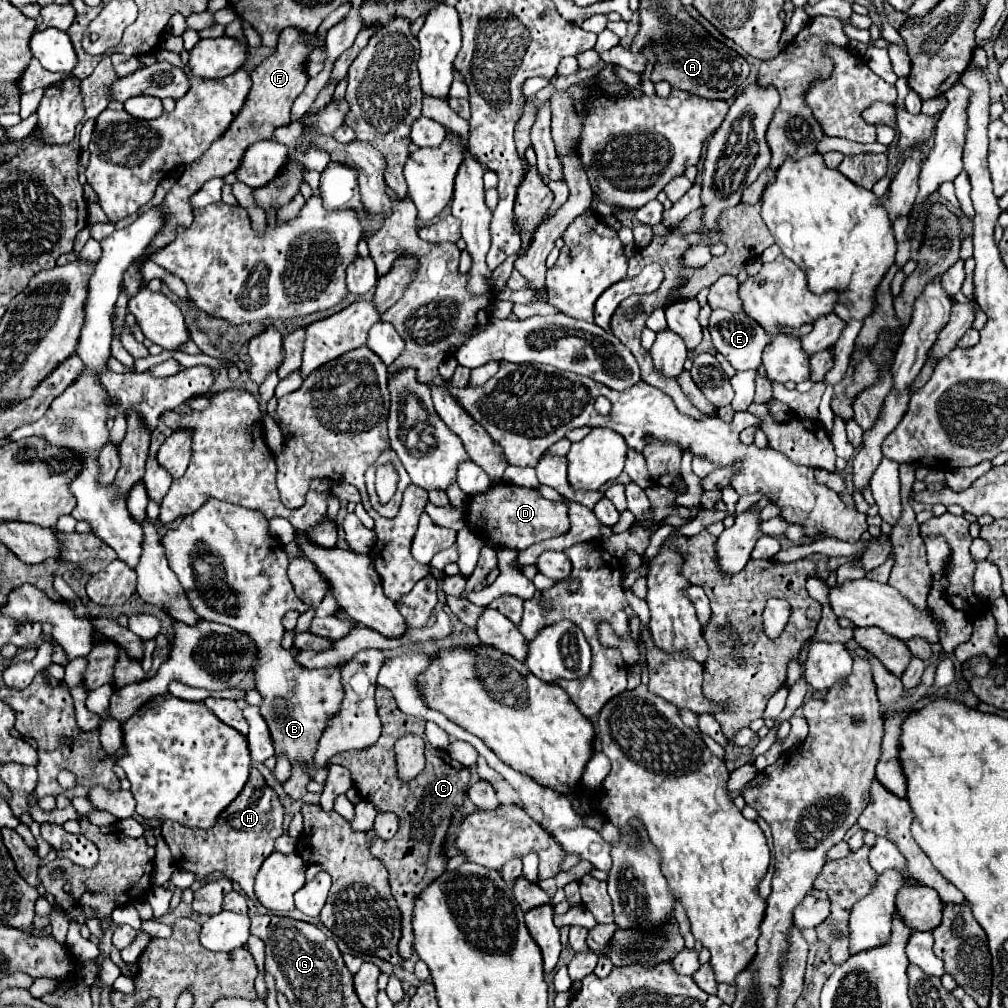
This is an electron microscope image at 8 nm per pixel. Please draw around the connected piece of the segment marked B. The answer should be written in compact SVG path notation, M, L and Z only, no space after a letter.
M210 499L198 511L186 515L176 529L170 529L162 543L170 569L178 575L194 611L208 621L248 633L256 643L258 663L254 675L256 689L262 695L260 713L270 727L276 753L288 753L290 761L306 761L310 777L324 783L328 769L314 771L312 757L326 721L342 701L340 669L300 669L290 651L280 645L286 631L282 625L284 613L290 609L304 613L310 607L292 589L286 575L288 557L278 539L270 535L266 517L240 505Z

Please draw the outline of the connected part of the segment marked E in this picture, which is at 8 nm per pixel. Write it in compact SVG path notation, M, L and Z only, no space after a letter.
M714 309L708 331L716 351L720 351L736 371L758 369L762 351L768 345L766 331L744 313Z

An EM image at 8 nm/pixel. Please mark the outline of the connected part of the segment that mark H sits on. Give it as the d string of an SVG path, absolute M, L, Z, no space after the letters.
M258 769L250 771L250 779L240 791L238 799L218 815L214 827L202 829L188 829L174 821L162 823L162 837L172 851L172 859L176 867L196 873L198 879L206 877L212 871L224 871L232 881L236 881L242 891L256 901L252 893L254 877L260 871L264 859L274 851L274 841L284 833L284 807L272 787L266 785L262 773Z

